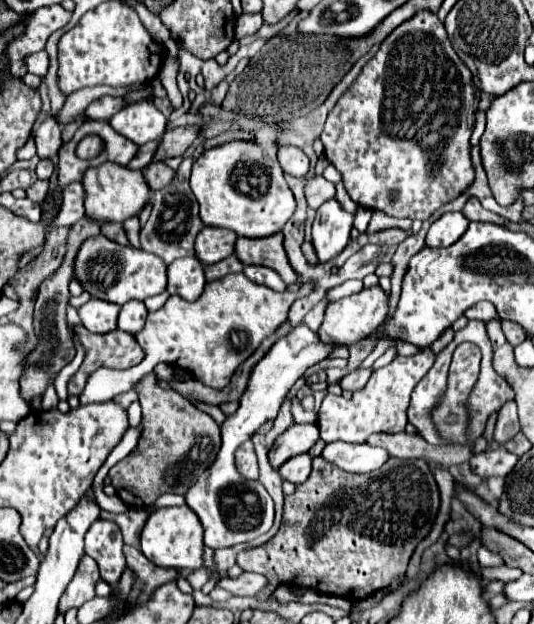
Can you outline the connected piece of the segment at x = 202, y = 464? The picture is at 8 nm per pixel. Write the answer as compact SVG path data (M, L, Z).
M153 372L145 376L135 386L135 390L139 392L139 402L143 408L145 430L135 452L129 458L117 462L109 470L109 476L113 488L127 506L147 508L165 492L185 494L187 488L193 484L193 480L211 466L211 460L215 460L221 436L219 436L219 424L215 420L211 422L209 414L197 410L181 394L173 390L161 390L157 386L157 376Z

